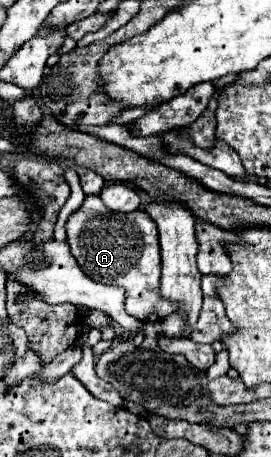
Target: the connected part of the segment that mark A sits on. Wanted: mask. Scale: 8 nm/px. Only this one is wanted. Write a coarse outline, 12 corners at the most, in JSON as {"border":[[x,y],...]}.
{"border":[[86,196],[66,222],[88,276],[126,290],[126,312],[164,320],[160,250],[144,210]]}

